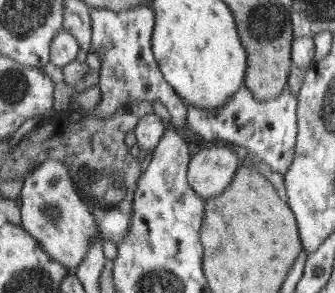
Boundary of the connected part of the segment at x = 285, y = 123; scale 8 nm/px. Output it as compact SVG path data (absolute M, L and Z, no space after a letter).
M244 86L230 96L224 108L216 112L206 112L204 108L196 108L186 104L188 108L189 130L212 144L244 146L247 152L258 156L266 162L272 172L286 174L292 164L297 135L296 108L297 98L290 93L288 86L277 97L265 101L255 101L248 87Z

